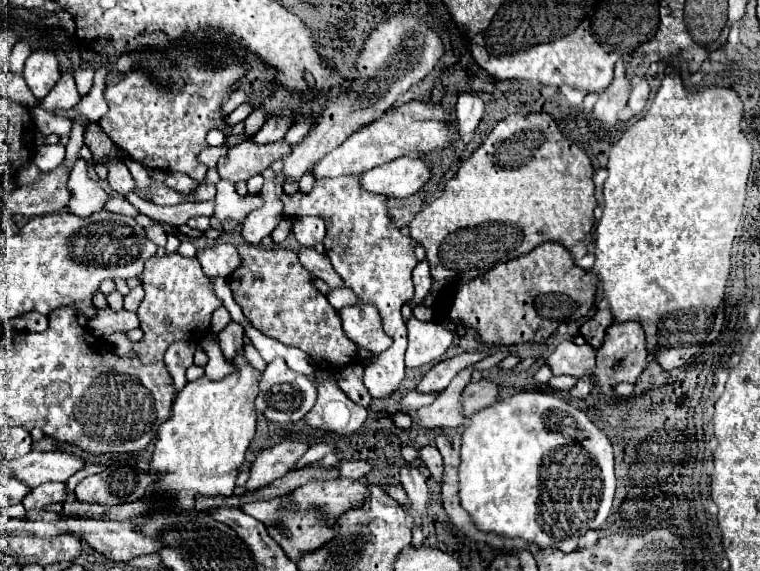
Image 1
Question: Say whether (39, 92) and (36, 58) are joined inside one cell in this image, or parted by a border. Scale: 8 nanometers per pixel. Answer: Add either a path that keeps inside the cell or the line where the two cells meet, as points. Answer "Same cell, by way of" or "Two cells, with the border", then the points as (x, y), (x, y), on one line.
Same cell, by way of (41, 88), (31, 79), (29, 73)

